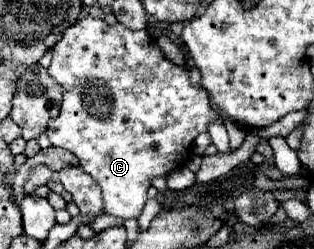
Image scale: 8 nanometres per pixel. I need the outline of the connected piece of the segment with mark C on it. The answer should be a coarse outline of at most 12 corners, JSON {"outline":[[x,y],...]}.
{"outline":[[81,18],[51,48],[51,146],[139,218],[223,118],[147,30]]}

